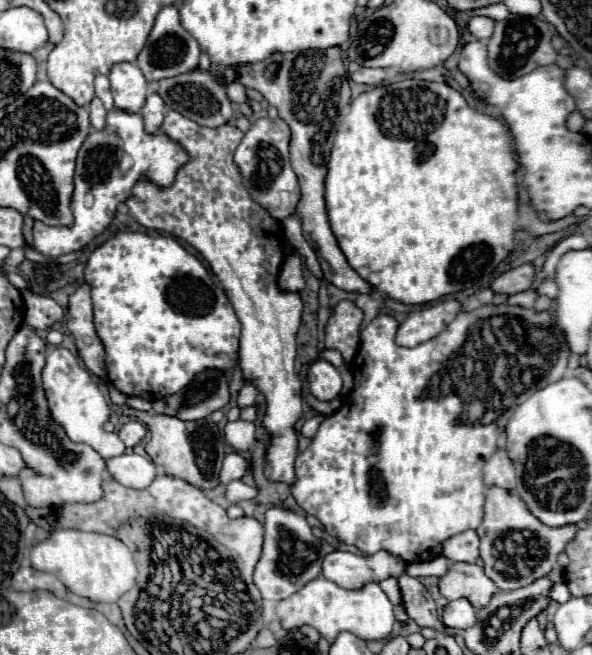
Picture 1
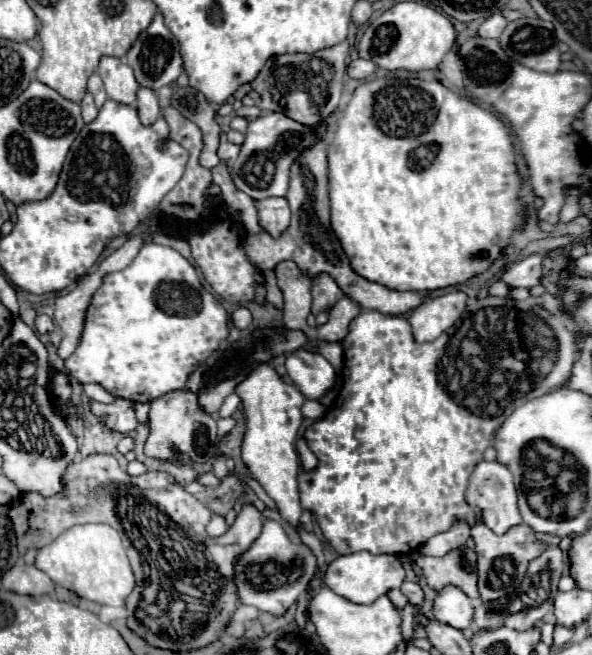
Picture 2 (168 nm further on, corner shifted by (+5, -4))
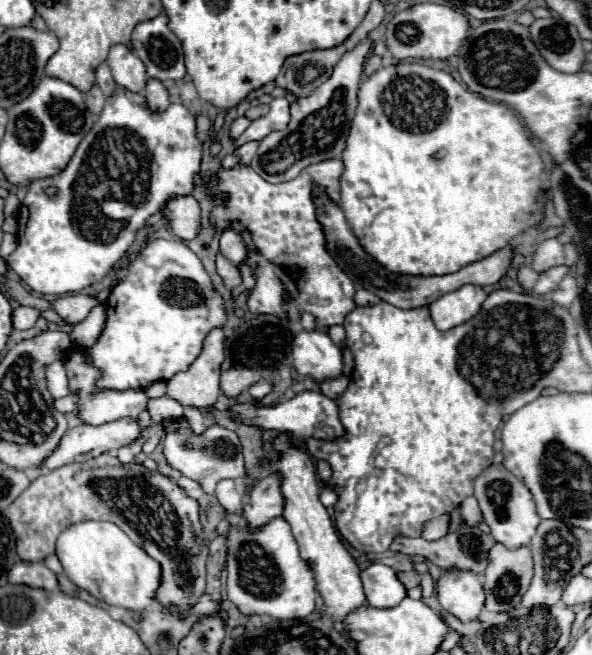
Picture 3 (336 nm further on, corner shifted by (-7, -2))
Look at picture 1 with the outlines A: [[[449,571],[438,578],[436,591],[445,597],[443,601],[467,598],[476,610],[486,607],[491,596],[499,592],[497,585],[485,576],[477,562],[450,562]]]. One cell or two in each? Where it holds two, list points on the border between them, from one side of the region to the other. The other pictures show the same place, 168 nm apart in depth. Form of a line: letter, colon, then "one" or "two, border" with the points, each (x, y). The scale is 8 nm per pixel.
A: one

